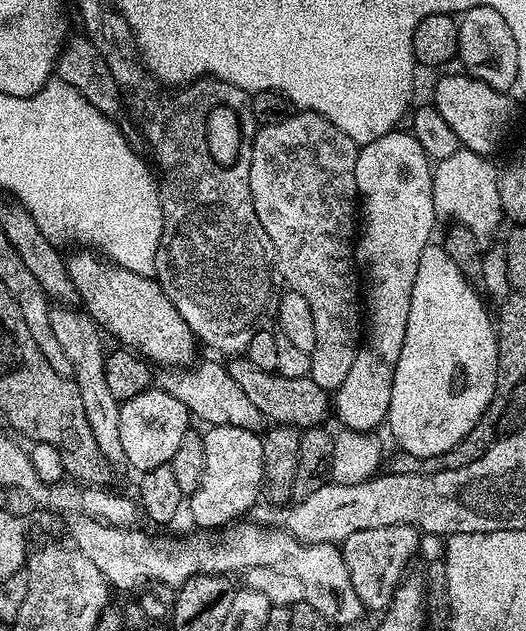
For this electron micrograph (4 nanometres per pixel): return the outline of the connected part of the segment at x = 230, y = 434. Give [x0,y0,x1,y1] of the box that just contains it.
[190,425,264,529]

